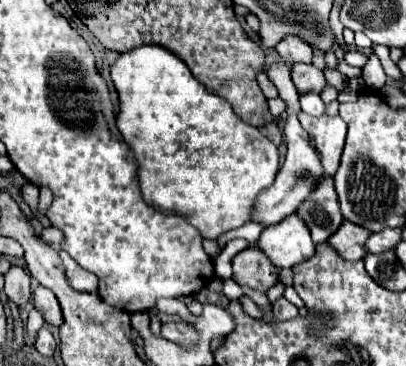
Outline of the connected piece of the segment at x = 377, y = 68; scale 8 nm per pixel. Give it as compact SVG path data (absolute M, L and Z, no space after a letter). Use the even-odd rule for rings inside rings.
M371 54L371 56L369 56L369 62L367 62L367 66L363 68L363 80L365 80L367 88L371 88L371 90L373 90L373 88L379 90L379 88L385 84L387 76L385 76L385 72L383 72L383 68L381 68L381 62L379 62L377 54Z

